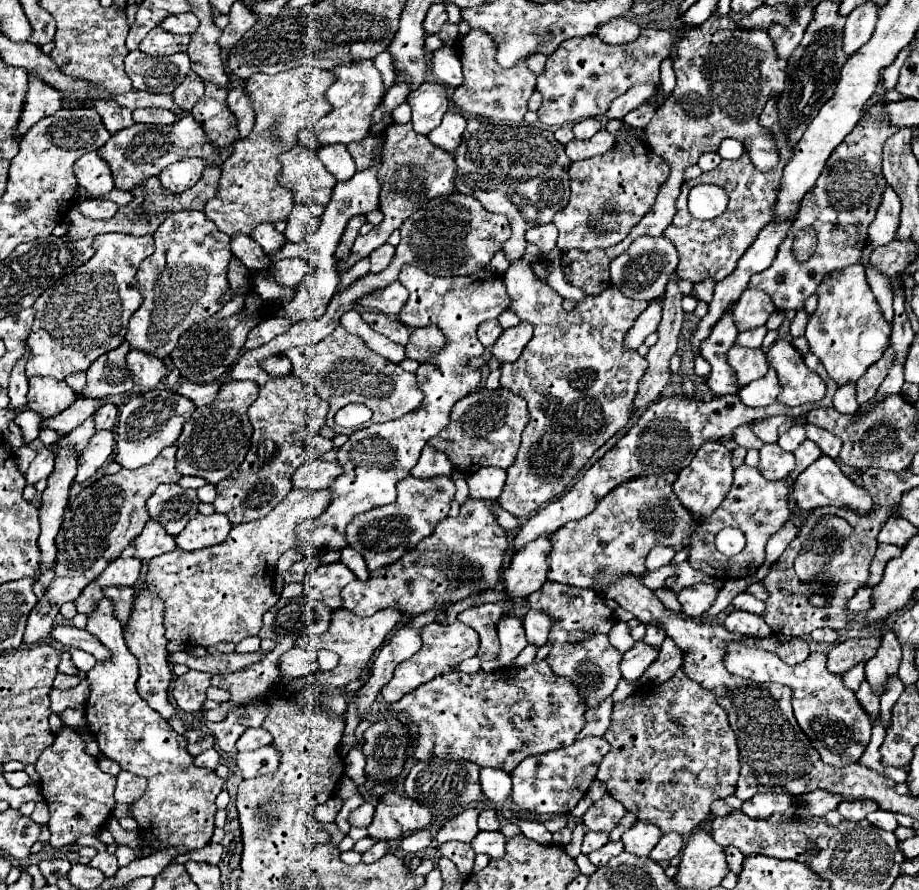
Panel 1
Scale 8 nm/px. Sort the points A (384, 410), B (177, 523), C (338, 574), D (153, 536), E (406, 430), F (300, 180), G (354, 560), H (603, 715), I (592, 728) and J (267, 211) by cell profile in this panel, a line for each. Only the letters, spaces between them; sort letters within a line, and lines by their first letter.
A
B
C
D
E
F
G
H I
J

